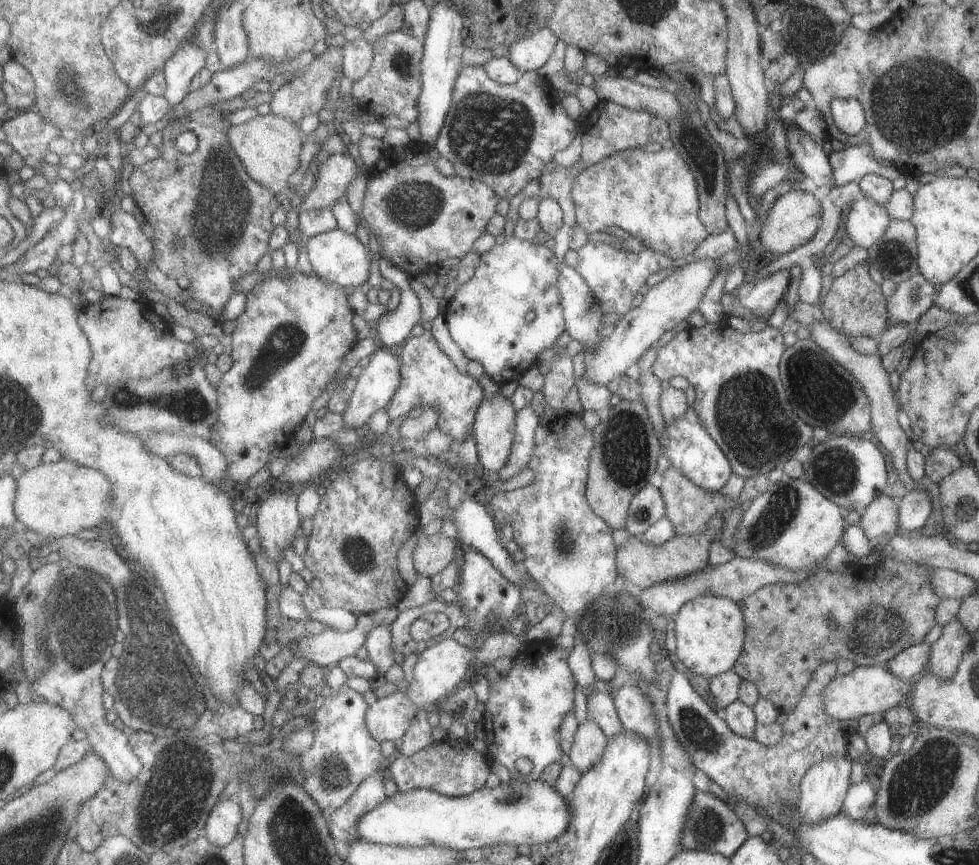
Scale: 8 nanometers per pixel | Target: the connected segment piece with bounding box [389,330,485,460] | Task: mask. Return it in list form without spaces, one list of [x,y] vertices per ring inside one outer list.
[[[425,330],[423,336],[419,338],[409,338],[401,350],[399,356],[403,360],[403,384],[399,386],[399,392],[389,404],[389,416],[397,420],[399,416],[407,416],[407,412],[413,406],[421,408],[437,408],[441,412],[439,416],[439,426],[445,434],[451,436],[453,446],[449,450],[449,460],[459,454],[459,446],[467,440],[469,434],[475,434],[475,422],[477,422],[477,412],[481,404],[485,402],[485,392],[481,384],[471,378],[469,374],[461,374],[451,358],[437,346],[433,334]]]

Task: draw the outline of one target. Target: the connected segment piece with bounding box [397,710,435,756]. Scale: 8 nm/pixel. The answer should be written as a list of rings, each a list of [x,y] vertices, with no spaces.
[[[421,710],[411,724],[411,730],[407,730],[407,736],[397,742],[397,750],[403,756],[413,756],[433,744],[433,726],[429,722],[429,710]]]

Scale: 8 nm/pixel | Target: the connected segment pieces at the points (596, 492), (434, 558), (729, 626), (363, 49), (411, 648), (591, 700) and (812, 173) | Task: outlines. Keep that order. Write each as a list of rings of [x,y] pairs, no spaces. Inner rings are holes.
[[[641,396],[637,400],[623,400],[615,408],[605,410],[593,434],[595,450],[591,454],[587,500],[595,508],[595,514],[611,526],[611,530],[625,530],[631,514],[631,502],[649,486],[649,478],[657,474],[657,458],[663,452],[663,444],[651,420],[647,402]]]
[[[441,532],[423,536],[415,548],[415,568],[423,578],[433,578],[455,562],[459,540],[447,538]]]
[[[699,596],[675,614],[675,624],[677,658],[691,674],[713,680],[733,668],[745,640],[745,622],[737,602],[723,596]]]
[[[367,38],[347,42],[343,46],[343,56],[345,56],[343,74],[357,82],[357,80],[365,78],[365,74],[369,74],[369,70],[373,66],[375,44],[371,40],[367,40]]]
[[[437,598],[437,600],[433,600],[433,602],[425,604],[425,606],[413,606],[413,608],[407,608],[407,610],[399,610],[399,616],[397,616],[397,620],[391,626],[393,626],[393,638],[395,638],[395,660],[397,660],[397,664],[401,664],[405,660],[405,656],[409,656],[411,652],[415,652],[419,656],[425,650],[429,650],[431,646],[441,644],[445,640],[451,640],[451,636],[459,628],[467,626],[467,616],[461,610],[461,606],[445,604],[443,600]],[[427,612],[445,614],[447,620],[449,620],[449,628],[447,628],[445,634],[441,634],[441,636],[437,636],[437,638],[433,638],[429,642],[417,642],[411,636],[411,626],[413,626],[413,622],[417,618],[421,618]]]
[[[607,692],[589,694],[587,696],[587,712],[589,712],[587,718],[597,722],[605,730],[609,740],[625,730],[625,724],[619,718],[613,694],[607,694]]]
[[[785,124],[785,138],[791,164],[805,176],[805,180],[811,180],[813,186],[833,188],[835,186],[833,170],[829,158],[821,150],[821,144],[813,142],[811,138],[805,138],[799,130],[793,130],[787,124]]]

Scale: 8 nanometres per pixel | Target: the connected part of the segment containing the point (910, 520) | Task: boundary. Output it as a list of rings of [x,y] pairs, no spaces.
[[[909,490],[901,498],[901,504],[897,508],[899,508],[897,510],[897,520],[899,520],[897,530],[911,534],[911,532],[919,532],[925,526],[933,510],[933,504],[923,490]]]

